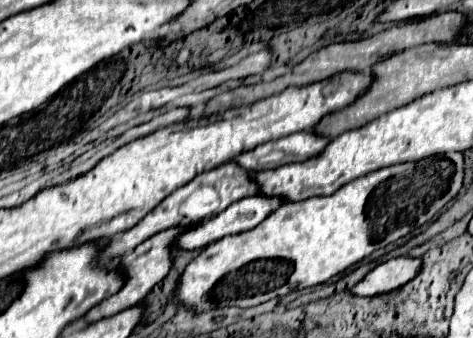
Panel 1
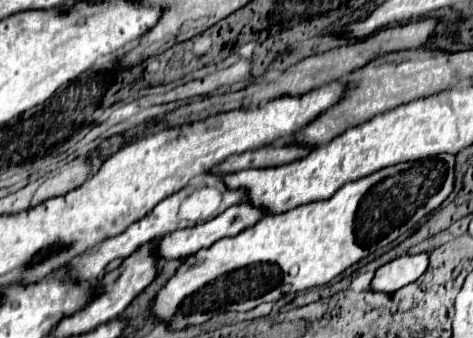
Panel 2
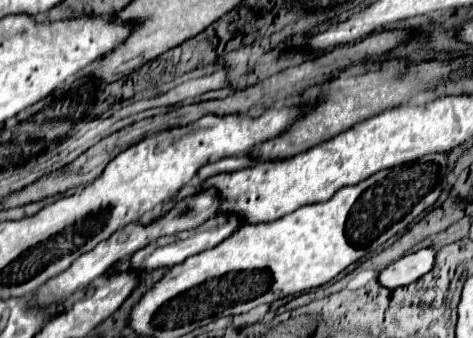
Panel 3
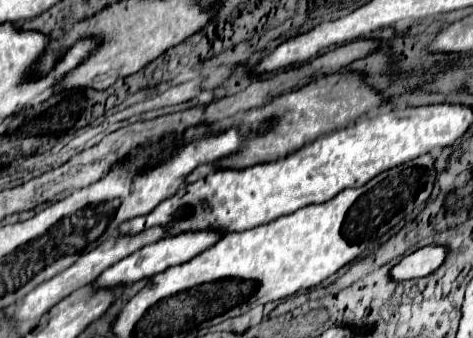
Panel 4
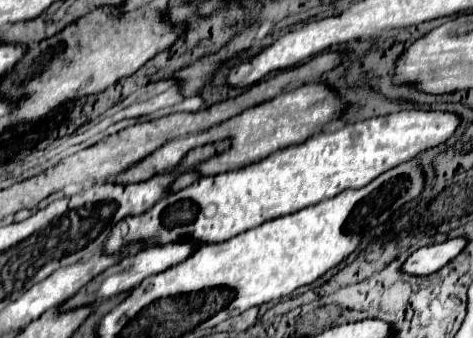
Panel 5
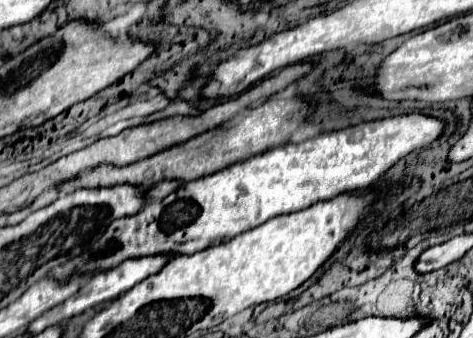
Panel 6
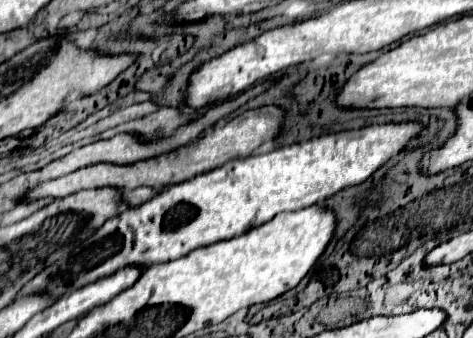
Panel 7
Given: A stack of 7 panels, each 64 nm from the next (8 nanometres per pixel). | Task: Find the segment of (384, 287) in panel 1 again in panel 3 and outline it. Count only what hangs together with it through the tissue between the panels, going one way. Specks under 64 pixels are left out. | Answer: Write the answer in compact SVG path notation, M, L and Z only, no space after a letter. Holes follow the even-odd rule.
M422 248L418 252L406 254L404 258L396 260L394 264L382 270L380 284L386 288L398 288L398 286L416 282L418 278L430 272L430 268L434 266L434 260L436 260L434 248Z

